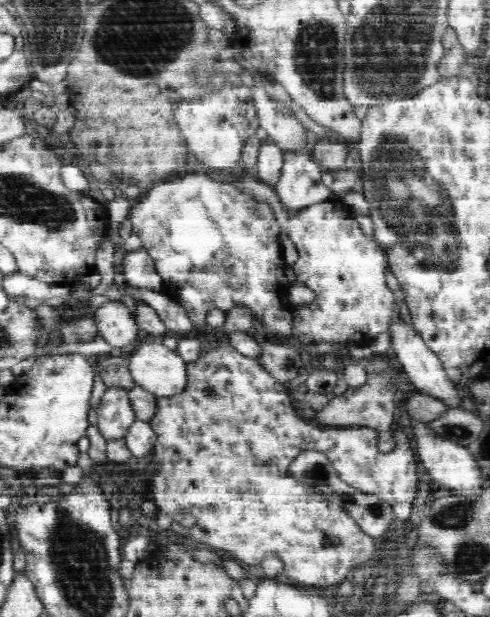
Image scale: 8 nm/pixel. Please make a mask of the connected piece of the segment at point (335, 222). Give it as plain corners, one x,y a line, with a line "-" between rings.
241,169
237,175
239,177
233,186
237,186
243,191
253,192
255,200
270,204
278,220
279,233
286,232
290,236
291,242
297,246
299,255
295,267
293,267
297,273
297,280
303,281
311,289
313,287
331,287
331,289
313,289
317,293
317,299
313,303
301,305
295,311
295,317
292,319
292,331
295,333
295,337
305,345
335,343
335,345
341,345
337,349
349,349
349,347
367,347
379,333
390,331
391,322
400,317
400,307
397,304
397,297
386,283
385,272
389,268
389,263
386,261
387,254
380,243
375,239
367,238
355,220
355,213
351,208
335,197
310,205
292,217
292,214
288,213
283,205
280,205
274,188
257,179
253,171

